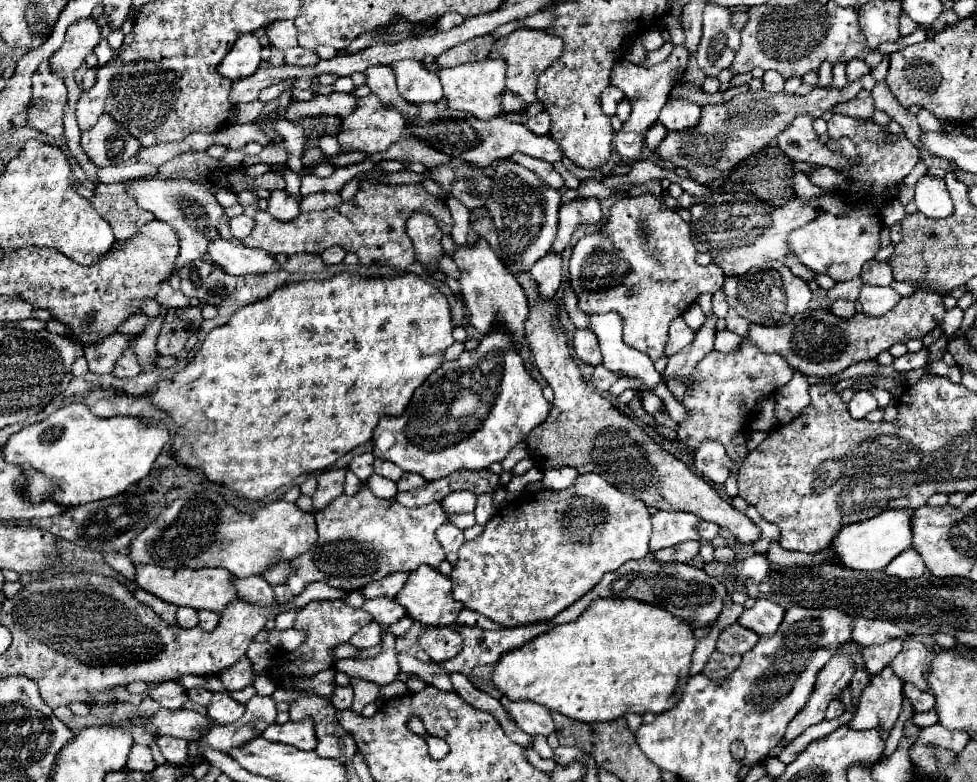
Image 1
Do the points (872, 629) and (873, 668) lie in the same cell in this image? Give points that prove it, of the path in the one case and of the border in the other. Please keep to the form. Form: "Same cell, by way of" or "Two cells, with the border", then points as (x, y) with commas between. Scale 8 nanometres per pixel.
Two cells, with the border (863, 647), (870, 647), (871, 645), (880, 645), (884, 642), (887, 642), (888, 640), (891, 640), (892, 638), (897, 637), (905, 639)

